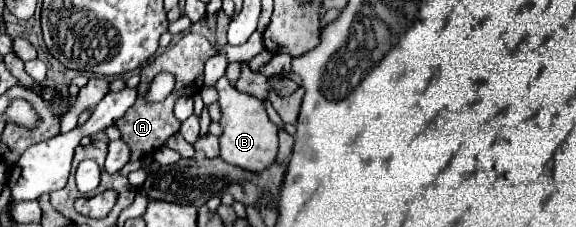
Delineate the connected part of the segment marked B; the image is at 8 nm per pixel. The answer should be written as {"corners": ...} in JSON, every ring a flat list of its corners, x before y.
{"corners":[[220,78,216,82,216,90,218,90,218,104,220,104,220,126,222,126,222,134,220,134,220,158,228,164,240,166,244,170,250,170,254,174,264,172,266,168,272,166,276,152,278,152,278,128,276,124,272,124,268,120,266,108,262,104,262,100,238,92,236,88,230,86,230,82,226,78]]}

